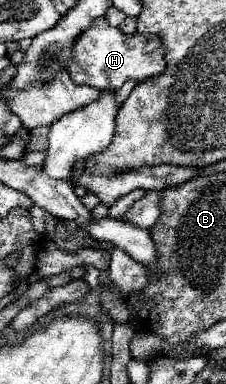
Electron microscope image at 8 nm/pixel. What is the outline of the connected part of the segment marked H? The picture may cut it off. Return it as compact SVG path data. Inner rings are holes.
M98 18L74 44L74 58L70 60L68 74L76 84L86 84L98 90L118 90L126 80L136 84L156 78L164 72L166 48L160 36L152 34L124 34L110 26L104 18Z

